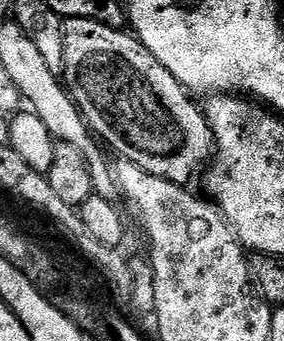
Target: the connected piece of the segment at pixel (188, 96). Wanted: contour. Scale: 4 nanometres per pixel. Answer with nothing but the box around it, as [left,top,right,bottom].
[62,18,215,186]

